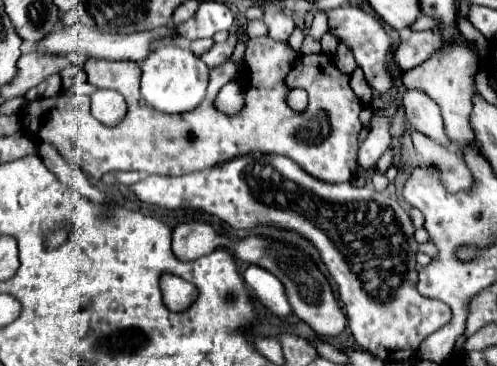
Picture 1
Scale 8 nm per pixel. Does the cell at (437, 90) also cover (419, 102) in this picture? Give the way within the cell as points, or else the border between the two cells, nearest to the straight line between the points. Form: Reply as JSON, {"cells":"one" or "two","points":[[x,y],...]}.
{"cells":"two","points":[[406,87],[420,87],[440,107],[444,128],[446,129],[447,135],[449,136],[452,145]]}

